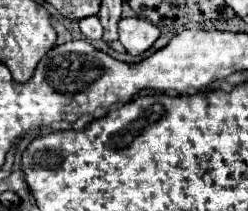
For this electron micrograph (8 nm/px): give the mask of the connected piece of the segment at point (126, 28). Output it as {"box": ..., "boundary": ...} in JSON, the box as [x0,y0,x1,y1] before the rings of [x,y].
{"box":[120,18,160,54],"boundary":[[[142,18],[120,20],[120,42],[128,54],[144,54],[160,36],[160,28]]]}

